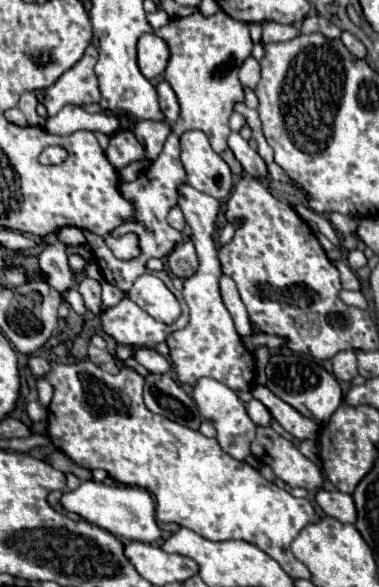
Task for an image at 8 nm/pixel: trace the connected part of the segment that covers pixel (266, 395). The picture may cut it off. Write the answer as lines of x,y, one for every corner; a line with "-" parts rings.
251,386
251,394
253,398
257,398
259,402
263,402
267,406
267,410
271,412
271,416
289,432
293,434
295,438
299,440
305,440
305,438
311,438
315,440
315,426
309,418
301,416
297,410
293,410
289,404
285,404
283,400
279,400
269,388
265,386

